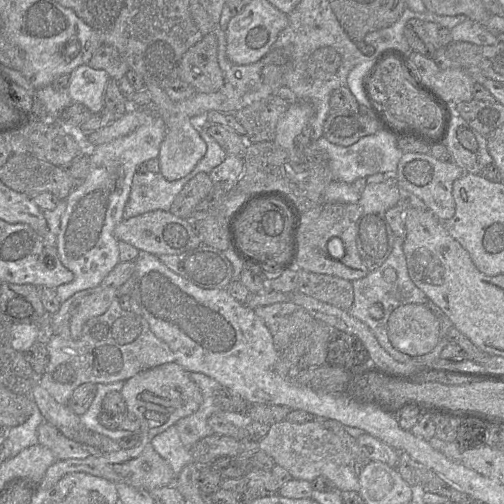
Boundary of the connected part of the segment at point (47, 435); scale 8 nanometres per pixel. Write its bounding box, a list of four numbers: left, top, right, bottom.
[37,421,103,460]

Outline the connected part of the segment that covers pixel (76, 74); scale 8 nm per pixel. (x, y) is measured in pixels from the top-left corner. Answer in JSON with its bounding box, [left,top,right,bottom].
[69,64,110,114]

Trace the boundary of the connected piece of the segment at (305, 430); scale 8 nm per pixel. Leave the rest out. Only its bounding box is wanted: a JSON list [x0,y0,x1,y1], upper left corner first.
[259,419,359,492]

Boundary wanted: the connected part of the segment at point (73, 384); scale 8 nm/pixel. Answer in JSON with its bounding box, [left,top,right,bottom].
[40,295,175,405]

